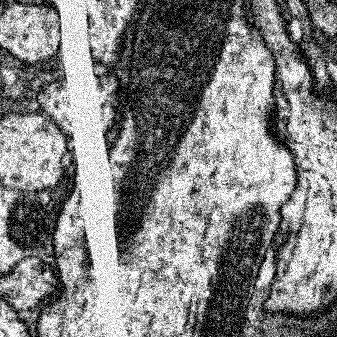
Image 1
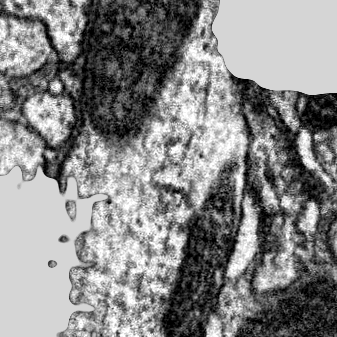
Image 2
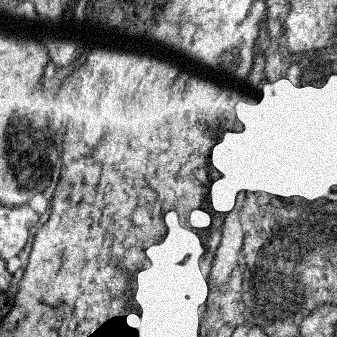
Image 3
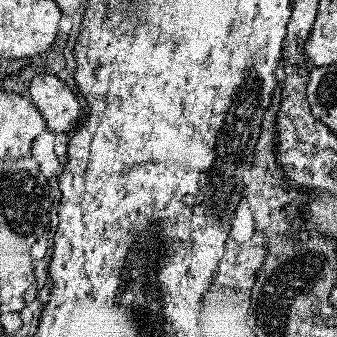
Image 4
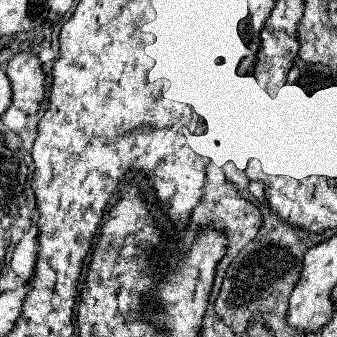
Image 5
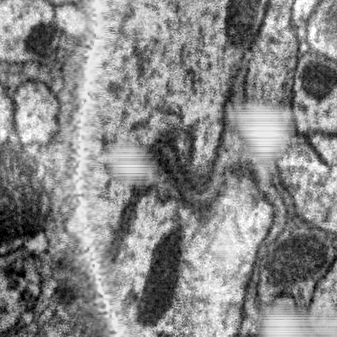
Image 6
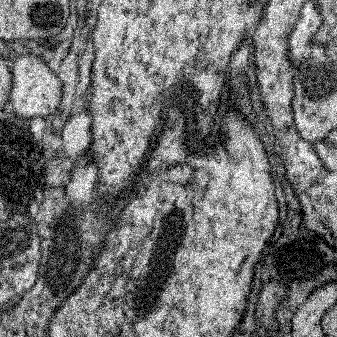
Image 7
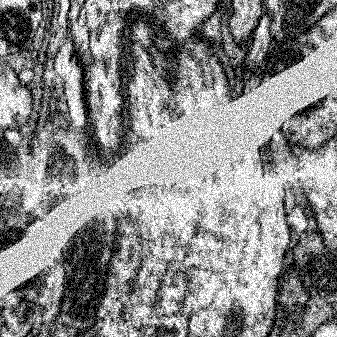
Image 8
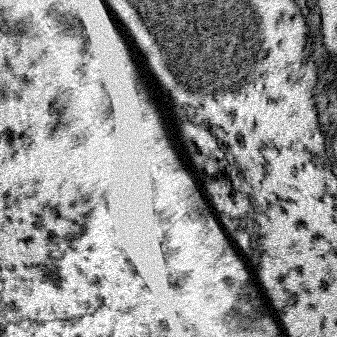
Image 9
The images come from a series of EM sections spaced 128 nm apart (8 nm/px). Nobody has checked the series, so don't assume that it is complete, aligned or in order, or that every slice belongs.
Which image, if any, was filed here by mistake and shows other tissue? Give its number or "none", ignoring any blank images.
9

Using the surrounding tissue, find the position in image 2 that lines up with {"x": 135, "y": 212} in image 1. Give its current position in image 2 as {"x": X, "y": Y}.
{"x": 100, "y": 228}

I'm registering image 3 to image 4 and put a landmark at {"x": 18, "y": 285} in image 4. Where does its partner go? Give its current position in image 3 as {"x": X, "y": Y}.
{"x": 14, "y": 234}

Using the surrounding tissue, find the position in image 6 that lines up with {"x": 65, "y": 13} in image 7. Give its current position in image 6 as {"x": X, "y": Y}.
{"x": 53, "y": 36}

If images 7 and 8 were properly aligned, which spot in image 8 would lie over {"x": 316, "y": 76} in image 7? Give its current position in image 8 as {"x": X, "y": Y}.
{"x": 288, "y": 60}

